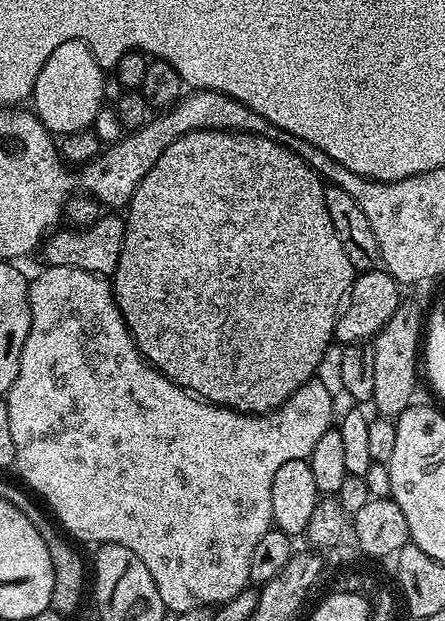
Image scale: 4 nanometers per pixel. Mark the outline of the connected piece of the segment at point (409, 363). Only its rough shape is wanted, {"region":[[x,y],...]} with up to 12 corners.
{"region":[[399,301],[374,335],[379,415],[415,401],[424,310]]}

